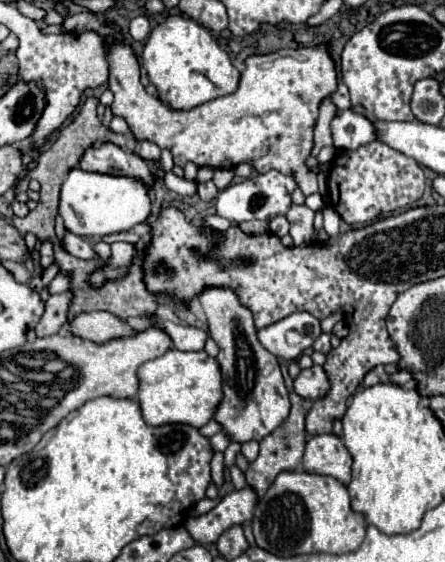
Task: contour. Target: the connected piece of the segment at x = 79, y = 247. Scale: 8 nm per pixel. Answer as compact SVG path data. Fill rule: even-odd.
M64 232L64 238L62 238L62 246L66 252L70 252L72 256L76 258L96 258L96 252L92 250L90 242L86 242L86 238L82 236L76 236L72 232Z

